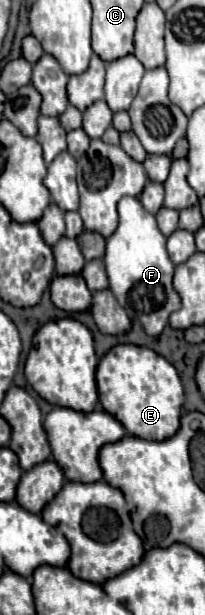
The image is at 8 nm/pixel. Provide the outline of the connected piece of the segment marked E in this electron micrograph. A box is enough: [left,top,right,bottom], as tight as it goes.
[96,345,184,441]

